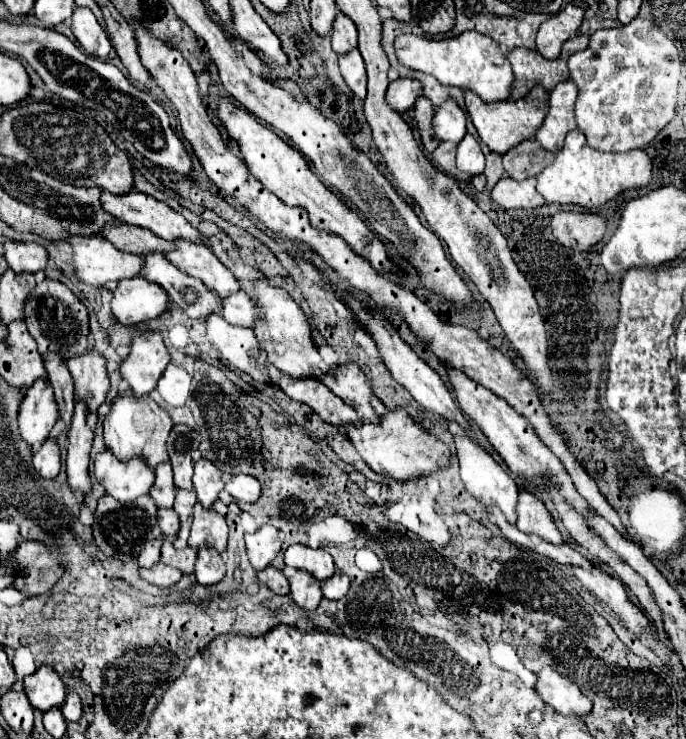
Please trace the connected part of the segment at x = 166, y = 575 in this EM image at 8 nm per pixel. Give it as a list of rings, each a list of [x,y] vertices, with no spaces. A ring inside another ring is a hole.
[[[157,563],[149,569],[141,569],[141,577],[159,585],[159,587],[163,587],[163,589],[169,589],[171,585],[175,585],[183,577],[183,573],[179,569],[169,569],[167,565]]]

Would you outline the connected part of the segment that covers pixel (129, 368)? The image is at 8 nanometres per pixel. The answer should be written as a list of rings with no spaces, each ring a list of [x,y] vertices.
[[[147,331],[133,337],[131,353],[121,365],[123,379],[131,385],[135,397],[143,397],[157,387],[159,377],[169,365],[169,351],[159,333]]]

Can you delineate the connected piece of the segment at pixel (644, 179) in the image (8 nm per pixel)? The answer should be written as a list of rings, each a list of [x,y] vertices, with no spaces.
[[[579,129],[571,131],[565,141],[565,147],[555,157],[559,161],[553,161],[537,175],[537,191],[547,199],[547,203],[577,205],[585,211],[597,211],[619,193],[633,187],[645,187],[651,181],[653,165],[649,155],[641,149],[627,153],[603,153],[591,149]]]

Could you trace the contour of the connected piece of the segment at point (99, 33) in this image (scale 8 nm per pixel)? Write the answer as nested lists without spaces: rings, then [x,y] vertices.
[[[75,9],[71,15],[71,31],[85,53],[105,59],[111,51],[111,41],[105,29],[99,25],[97,17],[93,17],[91,9]]]

